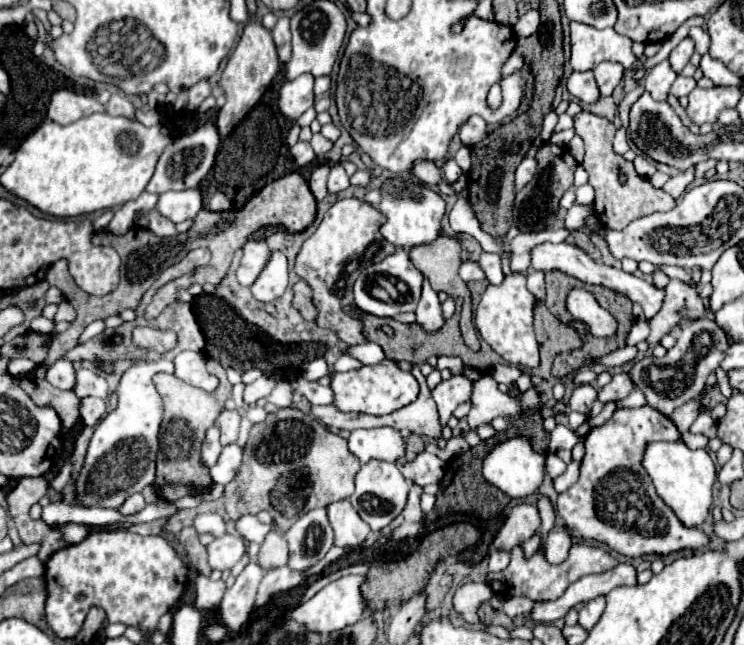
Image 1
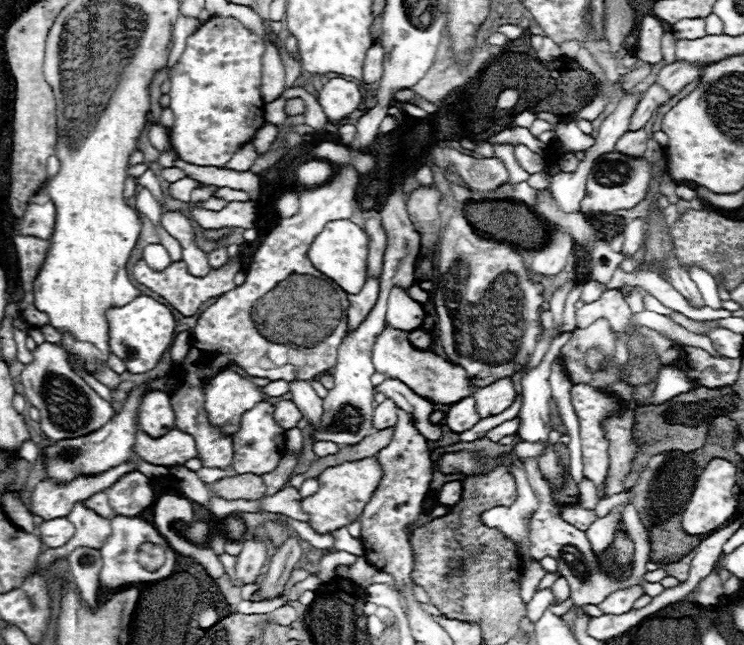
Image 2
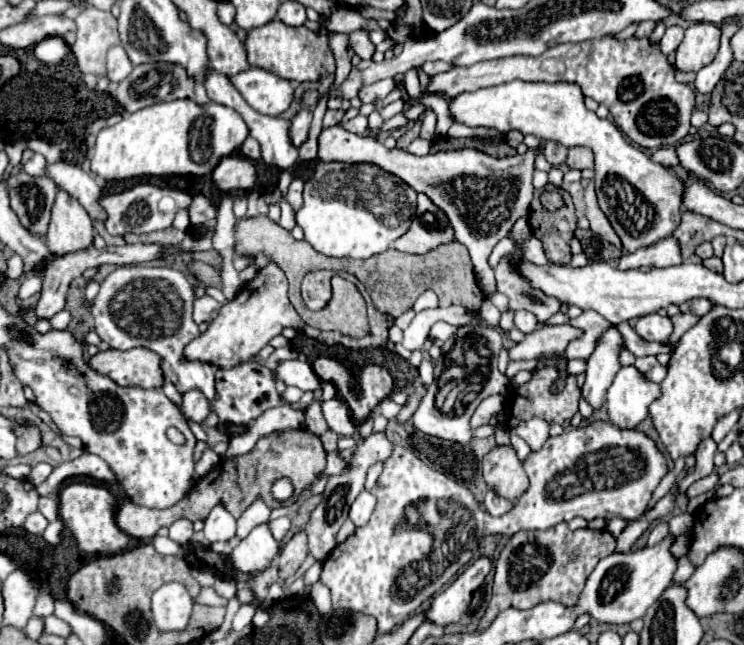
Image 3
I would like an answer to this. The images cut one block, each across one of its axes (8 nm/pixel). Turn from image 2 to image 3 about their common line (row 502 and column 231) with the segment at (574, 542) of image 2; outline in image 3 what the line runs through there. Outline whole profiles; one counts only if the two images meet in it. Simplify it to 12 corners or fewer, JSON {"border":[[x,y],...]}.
{"border":[[234,536],[228,542],[212,544],[214,552],[230,556],[238,546],[240,538]]}

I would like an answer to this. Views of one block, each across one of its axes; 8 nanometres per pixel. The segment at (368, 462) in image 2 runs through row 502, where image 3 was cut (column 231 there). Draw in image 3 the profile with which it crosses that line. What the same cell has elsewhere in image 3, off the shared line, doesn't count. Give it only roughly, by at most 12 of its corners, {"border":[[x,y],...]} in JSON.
{"border":[[270,260],[208,330],[190,360],[232,368],[284,328],[306,330]]}

